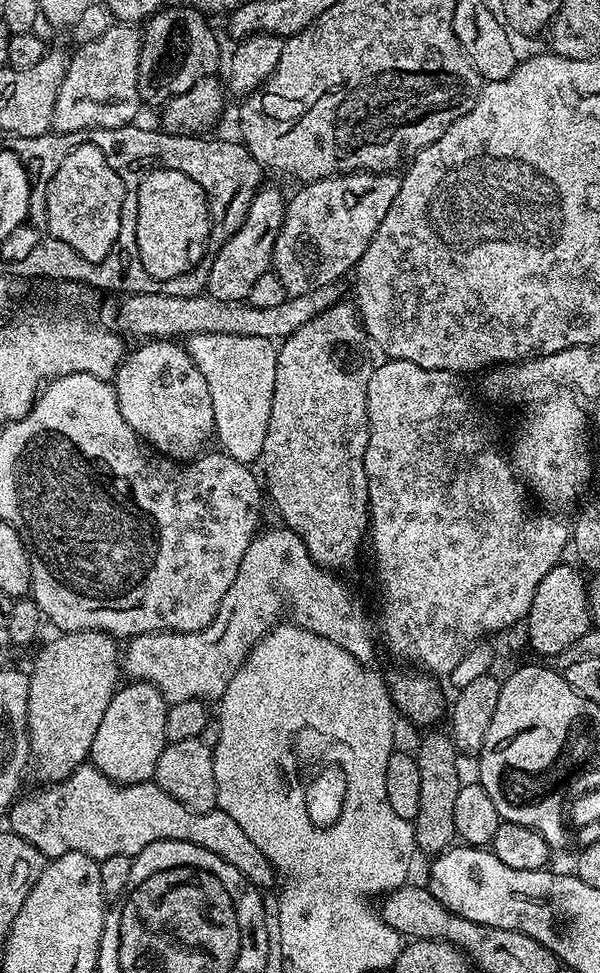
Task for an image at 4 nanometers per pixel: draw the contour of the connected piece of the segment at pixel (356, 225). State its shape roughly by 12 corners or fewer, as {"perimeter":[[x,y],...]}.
{"perimeter":[[346,172],[287,201],[271,271],[289,297],[335,285],[400,189]]}

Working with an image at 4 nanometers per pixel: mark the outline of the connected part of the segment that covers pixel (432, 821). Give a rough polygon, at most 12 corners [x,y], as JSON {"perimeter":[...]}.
{"perimeter":[[432,730],[415,749],[422,781],[416,847],[439,854],[457,839],[462,783],[456,741]]}

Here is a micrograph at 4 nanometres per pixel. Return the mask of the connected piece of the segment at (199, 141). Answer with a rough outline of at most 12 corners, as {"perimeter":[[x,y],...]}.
{"perimeter":[[142,126],[173,168],[200,181],[214,254],[242,226],[262,187],[250,150],[207,135],[168,140]]}

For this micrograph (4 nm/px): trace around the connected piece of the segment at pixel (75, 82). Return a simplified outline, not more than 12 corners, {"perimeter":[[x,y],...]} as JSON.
{"perimeter":[[112,22],[67,61],[57,133],[131,125],[142,36]]}

